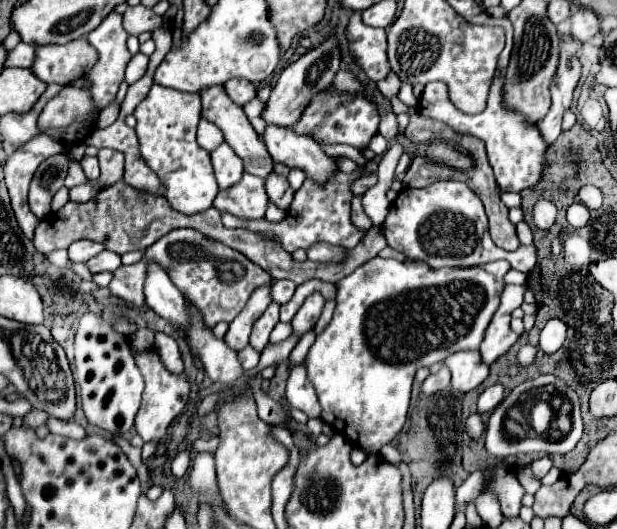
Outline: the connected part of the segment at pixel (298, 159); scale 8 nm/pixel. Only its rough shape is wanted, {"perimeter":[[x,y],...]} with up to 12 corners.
{"perimeter":[[265,126],[275,162],[299,166],[319,184],[337,170],[311,136]]}

